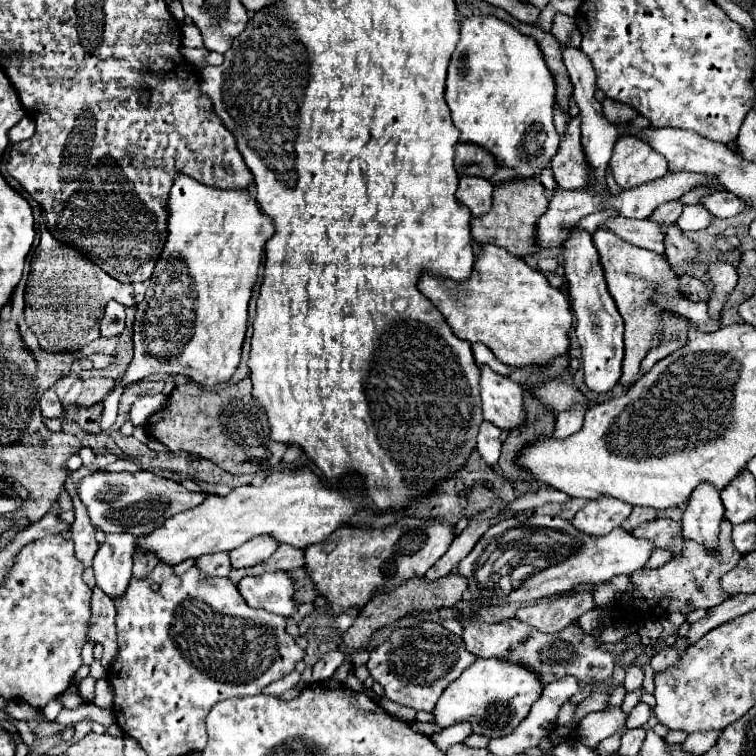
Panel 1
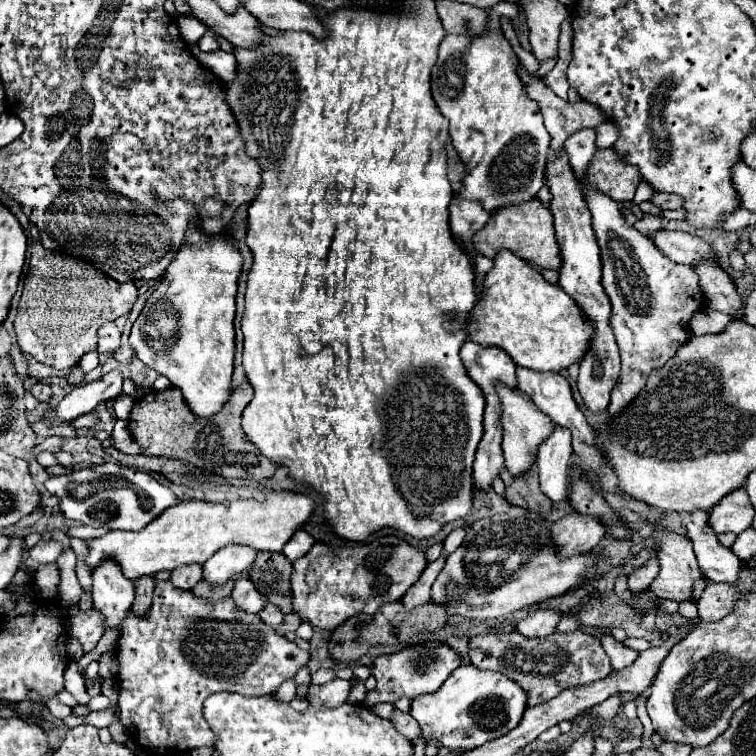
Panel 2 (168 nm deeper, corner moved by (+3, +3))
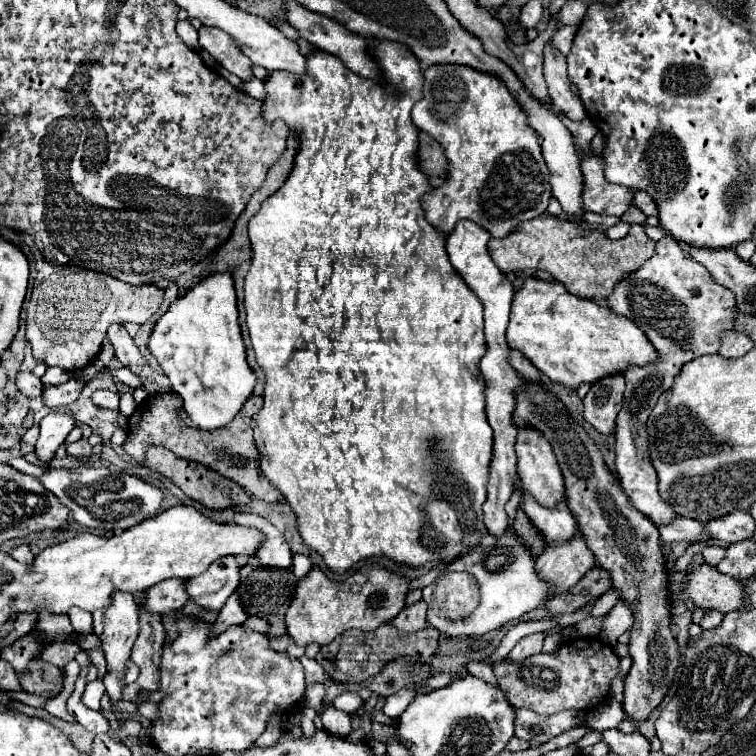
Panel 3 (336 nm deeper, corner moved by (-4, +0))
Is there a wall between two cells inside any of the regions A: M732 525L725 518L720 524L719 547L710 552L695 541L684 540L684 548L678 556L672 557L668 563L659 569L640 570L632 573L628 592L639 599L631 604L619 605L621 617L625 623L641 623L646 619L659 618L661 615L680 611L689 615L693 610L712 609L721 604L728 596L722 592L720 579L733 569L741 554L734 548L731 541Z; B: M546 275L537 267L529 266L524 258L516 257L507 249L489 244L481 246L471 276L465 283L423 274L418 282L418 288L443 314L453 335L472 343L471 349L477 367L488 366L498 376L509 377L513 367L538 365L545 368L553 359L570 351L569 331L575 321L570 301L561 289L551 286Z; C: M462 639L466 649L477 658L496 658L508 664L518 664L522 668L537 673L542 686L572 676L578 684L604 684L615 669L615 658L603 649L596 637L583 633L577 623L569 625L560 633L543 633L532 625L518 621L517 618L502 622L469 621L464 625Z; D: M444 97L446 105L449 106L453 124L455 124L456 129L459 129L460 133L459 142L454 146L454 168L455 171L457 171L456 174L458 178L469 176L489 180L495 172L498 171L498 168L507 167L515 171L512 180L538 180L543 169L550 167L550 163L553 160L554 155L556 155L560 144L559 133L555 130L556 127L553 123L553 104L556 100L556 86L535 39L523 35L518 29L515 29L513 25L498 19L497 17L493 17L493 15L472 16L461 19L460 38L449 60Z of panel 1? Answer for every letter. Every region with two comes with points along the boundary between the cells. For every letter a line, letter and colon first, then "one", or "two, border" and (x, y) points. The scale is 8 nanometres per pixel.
A: one
B: two, border (472, 344), (484, 344), (502, 362), (512, 367)
C: one
D: two, border (459, 142), (478, 144), (492, 156), (494, 163), (498, 167)

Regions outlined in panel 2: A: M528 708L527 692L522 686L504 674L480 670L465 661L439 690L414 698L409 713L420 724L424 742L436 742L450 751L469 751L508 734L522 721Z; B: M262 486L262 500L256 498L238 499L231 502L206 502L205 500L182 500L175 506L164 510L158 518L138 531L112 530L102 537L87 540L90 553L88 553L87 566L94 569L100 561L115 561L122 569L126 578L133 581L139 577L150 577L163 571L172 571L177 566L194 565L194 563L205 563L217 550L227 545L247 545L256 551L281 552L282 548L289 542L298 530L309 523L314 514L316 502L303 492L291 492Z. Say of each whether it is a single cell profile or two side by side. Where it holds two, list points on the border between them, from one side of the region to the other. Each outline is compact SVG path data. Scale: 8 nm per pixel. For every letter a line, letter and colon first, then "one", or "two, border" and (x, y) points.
A: one
B: one

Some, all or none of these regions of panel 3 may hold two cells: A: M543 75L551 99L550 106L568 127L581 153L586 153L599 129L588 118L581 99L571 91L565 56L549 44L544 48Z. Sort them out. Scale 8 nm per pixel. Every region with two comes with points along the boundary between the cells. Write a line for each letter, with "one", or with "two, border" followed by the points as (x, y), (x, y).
A: two, border (556, 112), (559, 111), (571, 120), (576, 121), (587, 118)

